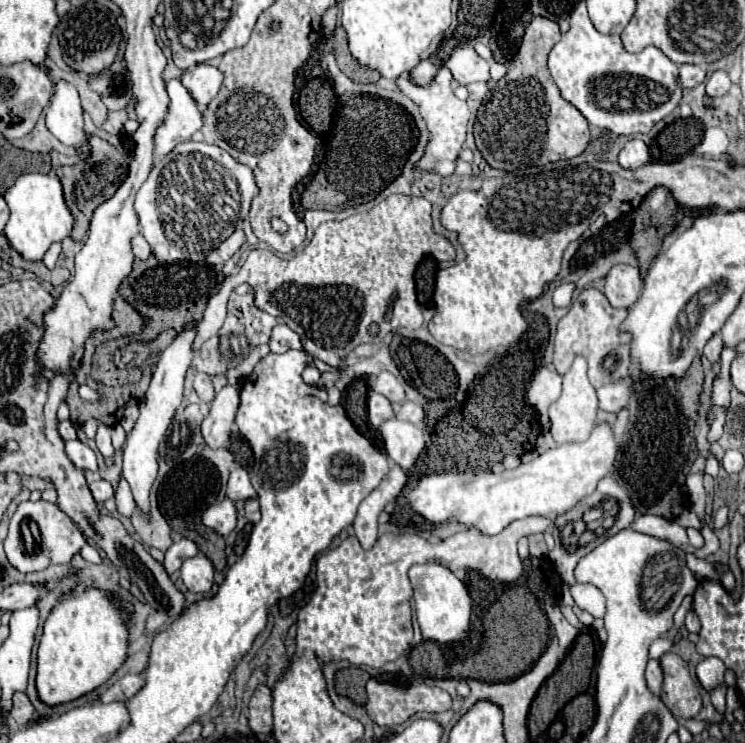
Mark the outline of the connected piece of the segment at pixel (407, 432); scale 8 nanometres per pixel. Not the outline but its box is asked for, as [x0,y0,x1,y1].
[380,418,424,470]

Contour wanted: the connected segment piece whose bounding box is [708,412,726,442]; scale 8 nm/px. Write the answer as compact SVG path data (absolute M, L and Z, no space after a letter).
M716 412L718 414L718 420L712 424L712 428L710 428L710 432L708 432L708 440L710 442L718 442L720 440L720 436L722 436L722 426L724 426L724 412Z

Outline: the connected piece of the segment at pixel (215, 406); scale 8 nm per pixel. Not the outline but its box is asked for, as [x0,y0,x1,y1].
[202,386,240,448]

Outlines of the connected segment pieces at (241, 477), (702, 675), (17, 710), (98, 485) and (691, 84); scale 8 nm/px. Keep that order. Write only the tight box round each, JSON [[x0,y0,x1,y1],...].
[[226,468,256,502],[696,658,726,692],[10,692,32,724],[90,480,114,502],[680,64,706,88]]

